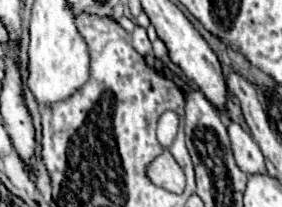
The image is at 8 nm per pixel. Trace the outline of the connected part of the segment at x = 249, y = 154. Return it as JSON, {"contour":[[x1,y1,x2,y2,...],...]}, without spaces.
{"contour":[[228,120,228,136,232,142,232,152,238,168,246,174,264,174,266,172,264,156,254,138,250,136,250,132,246,132,240,124]]}

